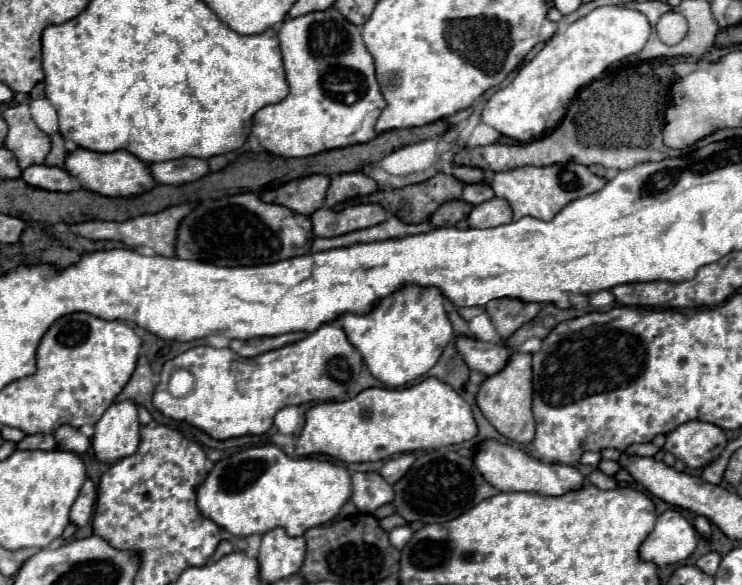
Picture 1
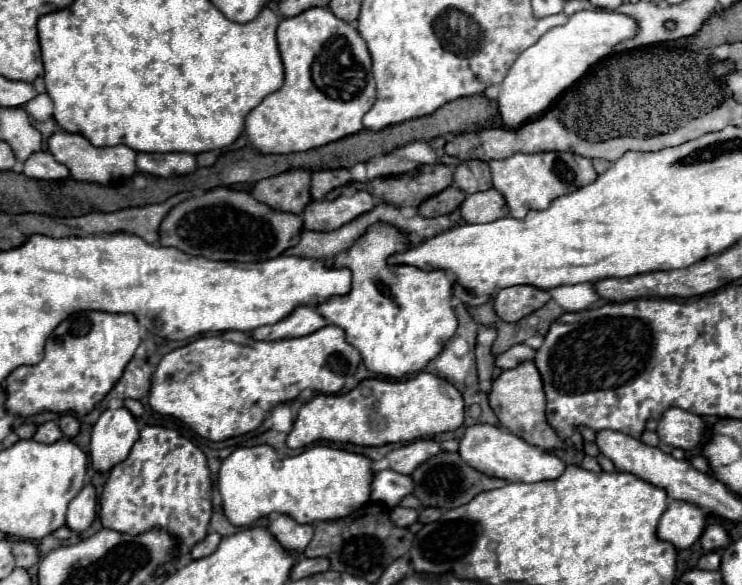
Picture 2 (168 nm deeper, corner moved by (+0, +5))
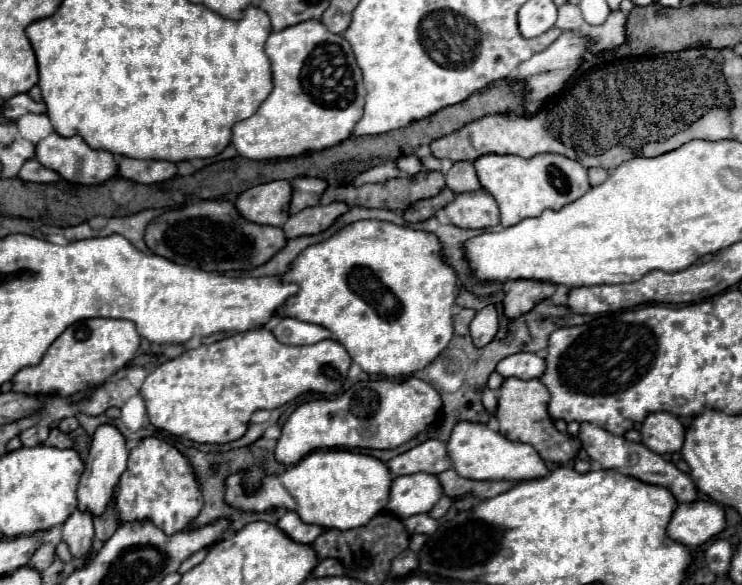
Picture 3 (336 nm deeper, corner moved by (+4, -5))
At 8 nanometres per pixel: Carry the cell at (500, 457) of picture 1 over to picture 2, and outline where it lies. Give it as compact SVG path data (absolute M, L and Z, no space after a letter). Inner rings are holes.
M469 425L459 441L459 455L467 465L473 469L479 469L481 473L487 473L489 477L499 477L505 481L523 481L523 483L537 483L545 479L555 479L563 473L565 463L553 455L547 453L535 445L529 445L521 437L509 433L507 429L495 427L495 425Z

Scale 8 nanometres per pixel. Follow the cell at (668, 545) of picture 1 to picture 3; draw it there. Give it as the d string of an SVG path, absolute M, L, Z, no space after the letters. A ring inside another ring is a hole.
M695 501L677 505L667 525L667 535L685 547L699 547L713 539L723 529L725 529L723 507L717 503Z

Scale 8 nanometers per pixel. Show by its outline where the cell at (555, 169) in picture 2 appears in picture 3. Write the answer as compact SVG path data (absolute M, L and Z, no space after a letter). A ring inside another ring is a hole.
M543 153L531 159L517 155L483 155L475 159L473 165L483 189L489 191L499 203L503 227L511 227L527 217L539 217L545 209L561 209L591 189L587 169L563 155Z

